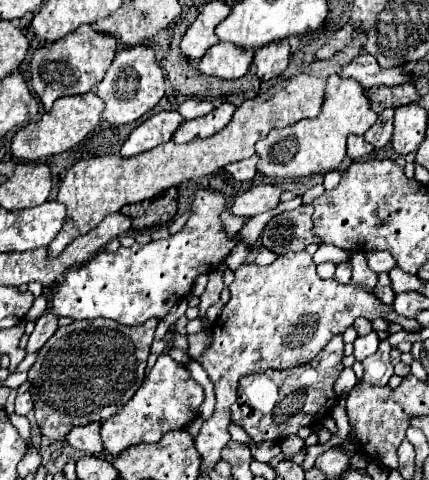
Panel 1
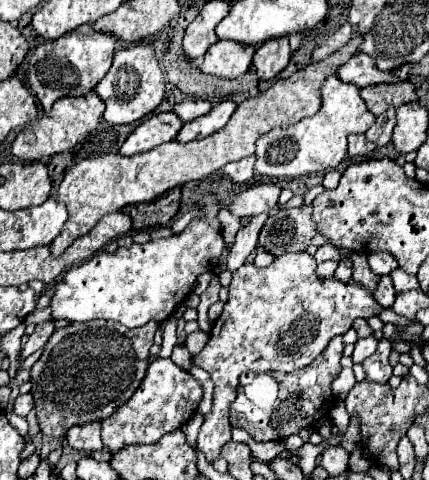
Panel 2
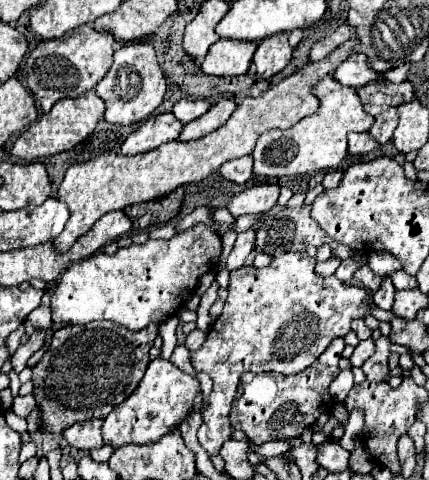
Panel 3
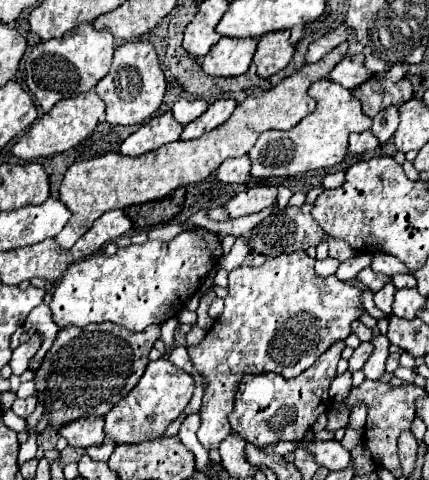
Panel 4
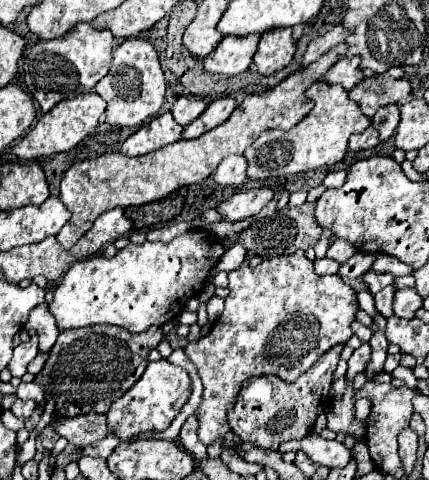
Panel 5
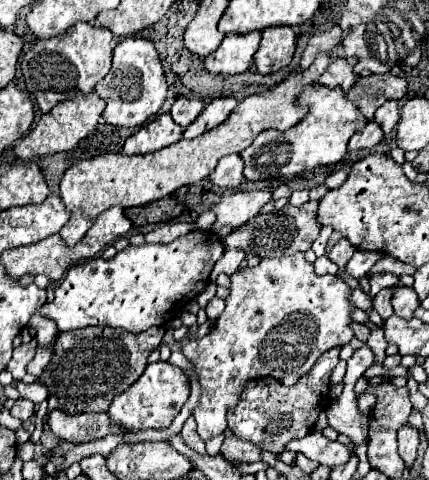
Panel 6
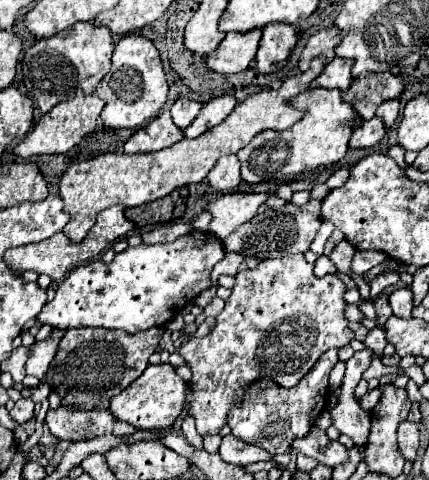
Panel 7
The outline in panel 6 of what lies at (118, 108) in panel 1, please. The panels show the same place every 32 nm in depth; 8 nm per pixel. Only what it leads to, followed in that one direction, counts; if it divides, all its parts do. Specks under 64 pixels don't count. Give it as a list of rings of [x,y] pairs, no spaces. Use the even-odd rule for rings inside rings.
[[[124,38],[116,48],[112,56],[112,68],[110,72],[96,84],[96,94],[106,100],[104,120],[112,126],[142,126],[146,120],[158,114],[166,100],[166,78],[164,70],[158,58],[158,52],[150,40],[144,38]]]

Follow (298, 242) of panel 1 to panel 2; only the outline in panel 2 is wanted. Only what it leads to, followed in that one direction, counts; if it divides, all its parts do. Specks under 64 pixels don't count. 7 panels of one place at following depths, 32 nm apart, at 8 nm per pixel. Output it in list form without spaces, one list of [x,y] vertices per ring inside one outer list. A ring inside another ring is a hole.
[[[312,206],[280,210],[266,220],[260,232],[258,246],[272,252],[274,256],[306,250],[310,244],[322,246],[324,238],[316,232],[314,226],[316,224],[312,224]]]

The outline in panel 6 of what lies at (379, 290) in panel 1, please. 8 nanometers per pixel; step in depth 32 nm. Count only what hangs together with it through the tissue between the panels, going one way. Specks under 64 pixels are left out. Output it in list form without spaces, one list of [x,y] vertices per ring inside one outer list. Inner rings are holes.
[[[384,288],[380,294],[374,296],[374,308],[384,320],[394,314],[392,312],[392,304],[390,304],[392,302],[392,292],[394,292],[394,288]]]

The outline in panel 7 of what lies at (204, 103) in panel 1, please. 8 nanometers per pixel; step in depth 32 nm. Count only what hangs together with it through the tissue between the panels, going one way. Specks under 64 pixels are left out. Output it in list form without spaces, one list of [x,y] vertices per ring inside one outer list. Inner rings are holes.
[[[184,98],[176,100],[176,102],[172,104],[172,108],[170,108],[174,124],[176,124],[178,128],[182,128],[182,130],[192,124],[192,120],[198,116],[200,110],[202,110],[202,104],[200,104],[200,102],[196,102],[196,100],[184,100]]]

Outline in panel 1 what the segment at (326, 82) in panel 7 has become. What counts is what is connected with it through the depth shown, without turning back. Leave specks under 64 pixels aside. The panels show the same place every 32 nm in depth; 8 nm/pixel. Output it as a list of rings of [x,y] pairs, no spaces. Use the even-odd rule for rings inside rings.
[[[362,54],[356,60],[352,60],[346,68],[340,72],[344,78],[354,78],[364,84],[364,88],[374,88],[374,86],[398,86],[412,82],[412,74],[404,70],[404,66],[394,66],[394,68],[380,68],[376,58],[372,54]]]

